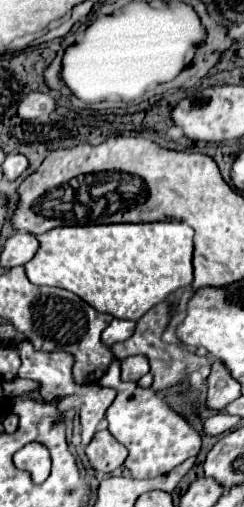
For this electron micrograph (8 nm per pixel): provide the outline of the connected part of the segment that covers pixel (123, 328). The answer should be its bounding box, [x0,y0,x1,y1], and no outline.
[102,319,136,347]

